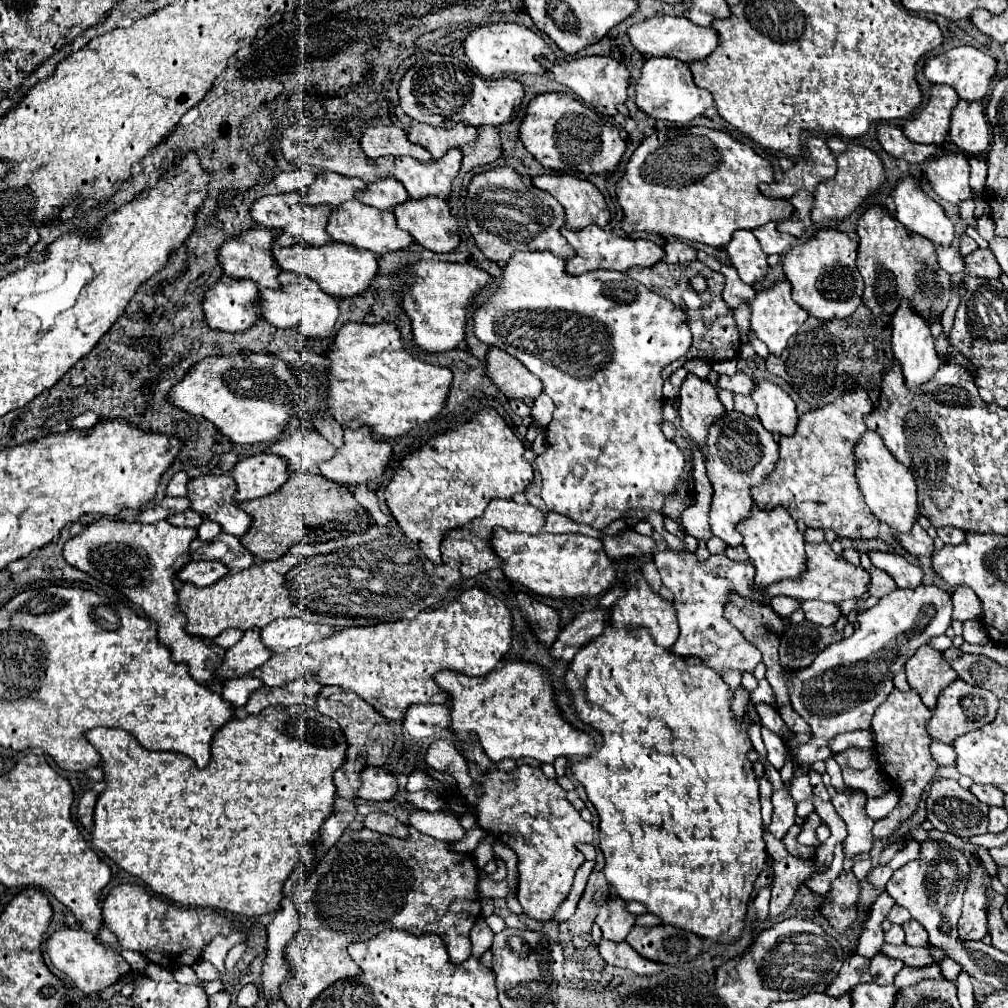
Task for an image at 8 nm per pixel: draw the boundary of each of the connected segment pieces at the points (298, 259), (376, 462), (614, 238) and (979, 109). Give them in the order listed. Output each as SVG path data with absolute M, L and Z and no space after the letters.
M331 241L321 247L301 245L301 243L291 245L291 247L281 247L281 245L273 243L271 251L273 251L273 259L277 261L277 265L283 271L301 273L301 275L313 279L331 297L353 297L357 293L363 293L379 271L377 257L373 253L369 253L365 249L357 249L347 243L337 243L337 241Z
M365 427L359 429L345 429L343 433L343 447L339 447L335 451L335 455L321 463L319 473L321 477L333 481L333 483L341 483L341 485L351 485L351 483L367 483L371 479L377 479L383 475L389 459L391 459L393 447L385 441L375 441L369 431L365 431Z
M589 225L581 231L569 231L567 227L561 227L561 235L569 241L569 245L575 249L575 257L567 261L565 271L569 275L581 275L595 269L611 269L611 271L627 271L633 265L639 267L651 267L653 263L661 261L665 251L663 247L655 245L653 241L645 239L631 239L627 236L619 237L613 231L603 231L597 225Z
M963 101L951 113L951 141L967 155L985 155L989 147L989 127L981 101Z

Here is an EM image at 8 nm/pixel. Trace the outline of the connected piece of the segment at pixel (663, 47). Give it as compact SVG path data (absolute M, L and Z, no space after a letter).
M655 15L651 19L631 25L627 29L627 39L643 57L677 57L685 63L707 57L719 43L719 35L711 27L697 27L689 23L685 17L669 17L669 15Z

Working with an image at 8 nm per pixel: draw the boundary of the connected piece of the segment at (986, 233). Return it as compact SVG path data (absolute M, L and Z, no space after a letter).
M983 213L983 215L979 217L979 221L977 221L977 231L979 231L981 237L985 237L985 239L993 239L995 223L993 223L993 219L991 219L989 213Z

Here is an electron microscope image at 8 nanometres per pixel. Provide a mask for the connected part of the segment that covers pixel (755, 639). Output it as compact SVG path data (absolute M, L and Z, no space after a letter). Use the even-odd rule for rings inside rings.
M731 593L731 601L725 605L725 617L743 633L743 637L753 643L761 653L763 653L763 663L767 667L767 679L773 687L773 693L781 693L781 691L787 691L787 681L785 681L785 673L779 665L779 655L777 655L777 647L779 647L779 639L783 637L783 631L785 631L785 623L783 619L771 609L771 607L763 607L759 603L753 603L753 601L747 601L735 593ZM763 623L773 623L773 631L767 633L763 629Z

